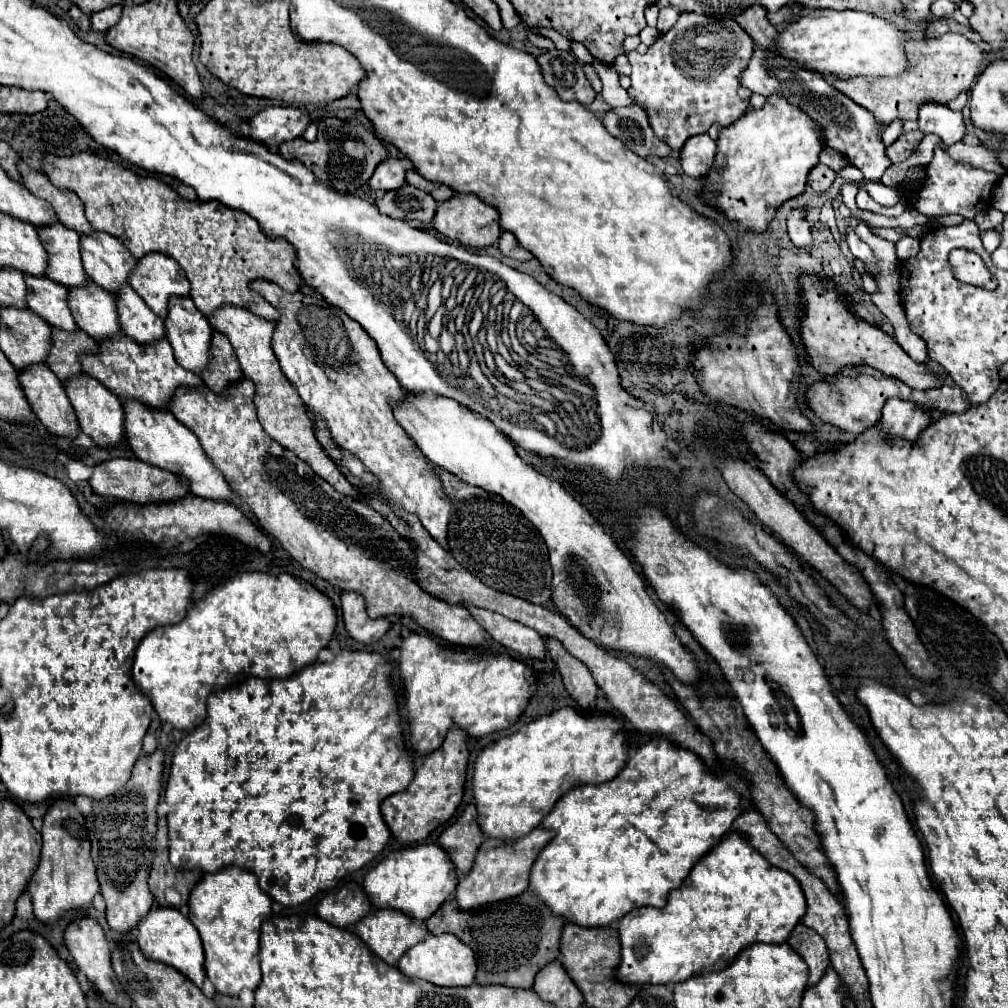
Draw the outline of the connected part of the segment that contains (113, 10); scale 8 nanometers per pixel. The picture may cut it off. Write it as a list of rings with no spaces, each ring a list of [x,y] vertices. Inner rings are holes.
[[[120,4],[108,6],[100,12],[94,12],[90,18],[92,18],[92,28],[96,32],[106,32],[108,28],[112,28],[120,20]]]

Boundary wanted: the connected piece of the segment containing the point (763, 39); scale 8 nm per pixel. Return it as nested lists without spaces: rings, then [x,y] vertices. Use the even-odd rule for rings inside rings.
[[[752,4],[748,12],[740,14],[736,20],[746,30],[746,34],[750,34],[750,38],[754,38],[754,42],[762,48],[772,48],[776,42],[776,36],[780,36],[778,28],[774,28],[766,20],[766,10],[760,4]]]

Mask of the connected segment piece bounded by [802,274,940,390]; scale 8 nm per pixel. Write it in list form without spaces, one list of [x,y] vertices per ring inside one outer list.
[[[802,274],[802,290],[806,304],[806,320],[802,322],[802,340],[810,356],[810,364],[824,376],[838,376],[844,368],[854,366],[872,366],[888,376],[896,376],[904,384],[916,390],[928,390],[940,382],[936,374],[926,370],[924,364],[916,364],[900,344],[884,334],[880,328],[858,318],[850,302],[842,292],[838,292],[828,280],[818,280],[816,276]]]

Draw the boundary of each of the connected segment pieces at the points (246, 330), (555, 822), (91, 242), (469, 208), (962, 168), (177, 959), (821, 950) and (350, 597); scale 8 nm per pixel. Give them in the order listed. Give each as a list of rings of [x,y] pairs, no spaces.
[[[222,306],[210,318],[210,324],[218,332],[222,332],[222,334],[228,336],[230,344],[234,346],[236,358],[240,362],[242,374],[254,382],[254,386],[256,386],[254,404],[256,404],[256,410],[258,410],[258,418],[260,418],[260,422],[264,426],[264,432],[272,440],[276,440],[280,446],[284,446],[286,450],[294,452],[298,458],[302,458],[304,462],[308,462],[312,466],[312,470],[320,478],[324,478],[328,484],[332,484],[336,490],[340,490],[342,494],[360,498],[358,490],[336,468],[336,464],[332,462],[332,458],[328,458],[328,454],[324,452],[324,448],[320,446],[320,442],[316,442],[316,436],[314,436],[308,412],[306,412],[300,396],[296,394],[296,390],[292,388],[292,384],[286,380],[286,376],[282,374],[282,370],[278,366],[278,360],[276,360],[272,344],[270,344],[272,342],[272,334],[274,334],[274,322],[268,322],[264,318],[256,318],[252,312],[248,312],[244,308]]]
[[[656,736],[646,742],[610,782],[580,786],[560,798],[556,808],[552,808],[540,824],[552,830],[554,838],[544,846],[532,866],[528,890],[532,890],[552,914],[584,928],[606,928],[634,908],[664,908],[670,890],[678,888],[692,866],[730,830],[742,812],[742,796],[750,798],[748,786],[740,776],[732,774],[732,770],[710,770],[696,754],[680,750],[668,744],[666,738]]]
[[[106,232],[82,236],[82,262],[88,278],[110,294],[118,294],[136,268],[130,250]]]
[[[454,194],[450,200],[438,204],[438,210],[436,210],[432,224],[434,224],[436,232],[442,234],[442,238],[458,242],[458,244],[468,246],[468,248],[476,248],[476,250],[496,244],[500,234],[502,234],[496,208],[482,202],[476,194]]]
[[[934,148],[934,158],[926,166],[924,182],[914,190],[914,194],[908,198],[908,206],[916,208],[918,212],[926,216],[940,216],[940,214],[960,214],[968,220],[976,216],[976,212],[984,210],[992,202],[992,190],[1000,182],[1000,174],[978,170],[972,166],[966,166],[962,162],[952,160],[944,148]]]
[[[156,908],[156,910],[150,910],[150,914],[144,918],[144,922],[138,924],[138,932],[140,932],[140,936],[138,936],[140,950],[148,960],[162,962],[166,966],[174,966],[180,974],[190,978],[196,986],[202,986],[202,982],[206,980],[202,942],[200,942],[198,930],[186,916],[182,916],[174,908]]]
[[[802,922],[792,930],[788,944],[800,954],[800,958],[808,964],[808,986],[816,984],[818,978],[824,976],[828,968],[828,948],[824,940]]]
[[[342,592],[342,616],[348,634],[362,644],[372,644],[380,640],[390,628],[388,618],[368,618],[366,602],[356,592]]]

